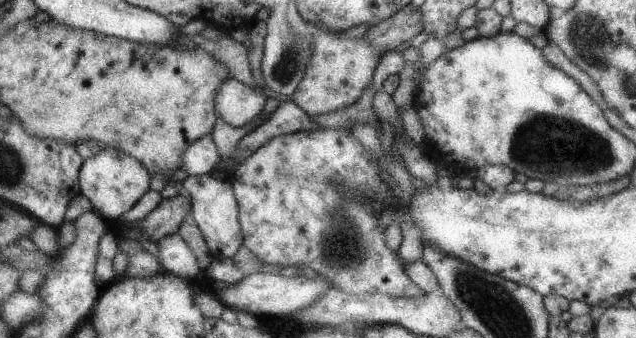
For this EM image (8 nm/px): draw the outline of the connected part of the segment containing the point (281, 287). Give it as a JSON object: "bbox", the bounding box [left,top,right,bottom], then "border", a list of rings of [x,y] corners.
{"bbox":[216,270,329,317],"border":[[[262,270],[257,273],[242,277],[237,283],[228,288],[218,290],[216,296],[226,307],[232,310],[242,310],[255,316],[280,317],[288,316],[290,313],[311,305],[316,297],[321,297],[329,288],[329,283],[317,276],[316,280],[309,280],[304,275],[298,277],[283,277],[278,272],[265,272]]]}

